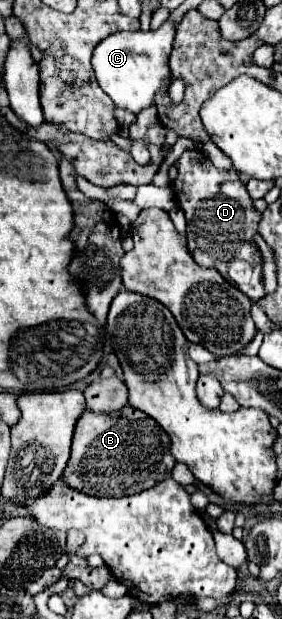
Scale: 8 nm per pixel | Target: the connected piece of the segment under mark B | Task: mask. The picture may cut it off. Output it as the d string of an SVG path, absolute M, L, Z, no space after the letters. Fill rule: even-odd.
M126 405L120 411L114 413L92 413L92 411L84 411L82 417L76 423L76 431L74 431L74 439L72 439L72 455L70 461L64 469L64 481L86 493L86 495L98 495L98 497L124 497L124 495L134 495L140 491L146 491L150 487L154 487L156 483L160 483L162 479L166 479L172 471L172 467L176 465L176 459L170 453L170 437L168 433L146 413ZM120 463L126 463L128 469L120 469Z

